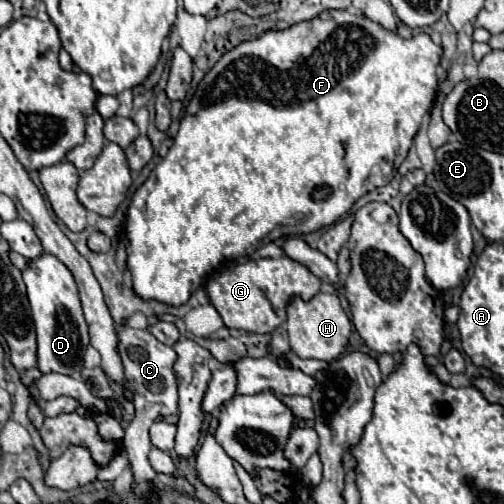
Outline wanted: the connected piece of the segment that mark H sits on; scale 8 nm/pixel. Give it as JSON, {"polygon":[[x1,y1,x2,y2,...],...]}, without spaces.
{"polygon":[[319,292,309,302,295,300,287,308,287,332,289,332,289,344,293,354,299,358,315,358,315,360,337,360,349,344,351,334,351,322,347,314,343,312,339,298,335,294]]}

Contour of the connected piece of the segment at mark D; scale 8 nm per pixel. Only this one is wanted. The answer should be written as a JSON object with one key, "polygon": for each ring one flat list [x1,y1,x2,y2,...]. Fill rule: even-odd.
{"polygon":[[47,252,35,260,29,260,29,266,21,274,27,286,31,318,37,330,37,368,43,374,59,372,67,376,79,376,83,368,83,352,89,346,89,334,73,274,69,274,63,262]]}

